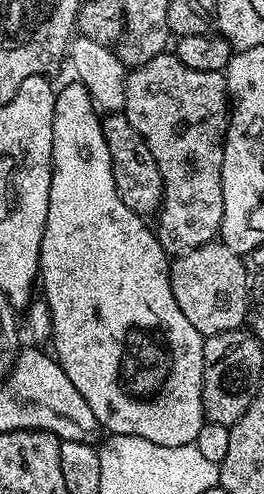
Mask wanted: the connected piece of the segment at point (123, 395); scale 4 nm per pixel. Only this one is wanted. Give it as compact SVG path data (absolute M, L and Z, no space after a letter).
M71 82L63 89L62 87L56 93L56 101L54 102L54 146L52 147L52 181L50 182L50 202L48 203L48 213L46 214L46 226L42 234L42 246L40 247L40 274L38 277L39 283L44 284L44 292L42 299L47 302L50 310L50 318L52 319L52 339L51 347L56 347L54 356L59 364L66 372L71 382L74 382L74 387L82 394L82 398L86 398L87 405L91 410L94 410L94 416L97 418L99 427L105 433L114 435L137 435L138 438L144 438L149 442L158 443L160 446L186 446L187 444L195 444L198 438L198 430L202 430L202 426L206 423L204 419L204 407L202 406L202 374L204 373L204 341L205 337L201 336L198 330L194 330L194 326L190 326L190 322L186 319L186 314L182 314L182 310L178 310L178 302L174 302L174 290L170 286L170 267L169 257L166 255L164 247L160 244L160 240L156 236L155 231L146 225L145 217L139 216L134 210L130 210L126 206L126 202L122 202L122 198L118 198L118 190L114 186L114 172L112 163L110 162L110 150L106 146L106 138L104 137L104 126L102 123L101 113L98 111L95 102L92 100L92 95L84 89L84 85L79 82Z

